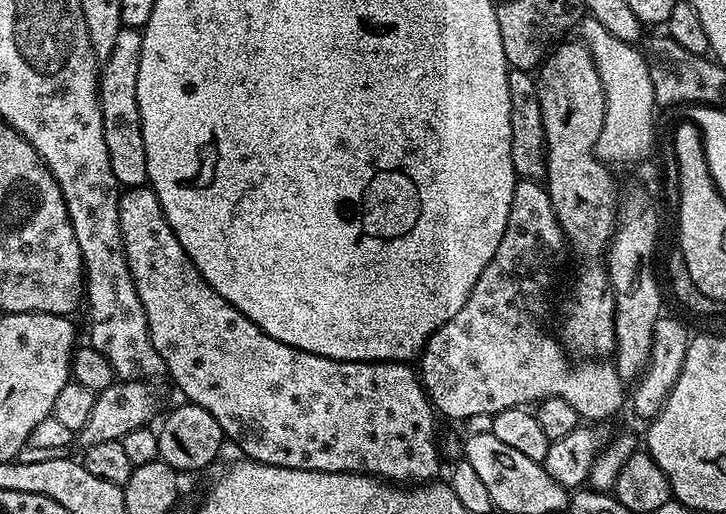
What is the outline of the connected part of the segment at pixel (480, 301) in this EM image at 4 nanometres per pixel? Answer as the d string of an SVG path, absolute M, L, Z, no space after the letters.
M517 179L506 230L502 242L498 242L498 250L494 250L494 258L490 258L486 270L478 274L478 282L474 282L466 306L462 306L446 326L429 336L418 357L420 383L441 417L449 416L452 420L472 420L475 416L491 418L507 408L532 406L551 396L566 398L584 422L608 420L623 404L625 407L626 384L616 372L615 363L600 358L573 362L564 351L563 343L553 333L552 337L544 325L548 316L548 295L564 264L564 252L566 256L564 231L554 214L547 187L535 180Z

